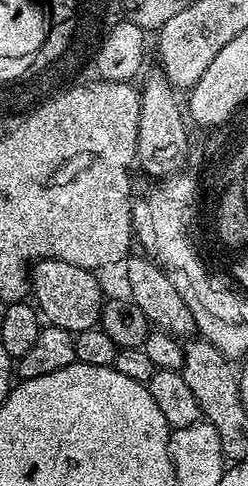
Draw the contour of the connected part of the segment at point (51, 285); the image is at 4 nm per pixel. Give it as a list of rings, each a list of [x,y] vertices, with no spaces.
[[[40,258],[29,271],[29,294],[44,323],[65,328],[74,335],[85,328],[99,326],[104,294],[96,275],[85,268],[77,268],[77,264],[65,264],[56,258]]]

